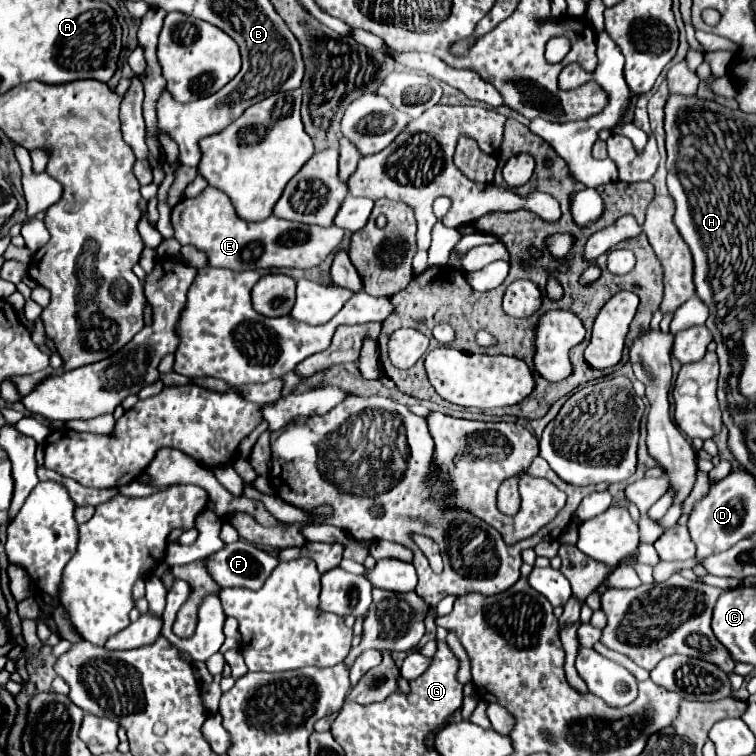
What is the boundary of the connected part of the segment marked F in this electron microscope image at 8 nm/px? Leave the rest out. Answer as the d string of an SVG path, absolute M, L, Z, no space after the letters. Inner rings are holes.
M238 540L208 556L204 564L208 574L220 588L242 586L258 590L262 588L266 576L270 576L278 560L262 548L246 540Z

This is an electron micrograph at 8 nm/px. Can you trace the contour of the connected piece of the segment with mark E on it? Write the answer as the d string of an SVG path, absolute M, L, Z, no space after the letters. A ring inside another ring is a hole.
M210 186L202 190L196 198L184 198L172 208L172 226L176 230L174 238L180 244L192 244L198 250L204 250L210 258L210 266L230 268L230 270L256 270L256 268L282 268L282 266L284 268L312 268L312 266L322 264L328 254L334 254L344 238L344 230L338 226L322 228L322 226L310 226L302 222L280 220L276 216L270 216L268 220L262 220L262 222L238 220L228 196Z

